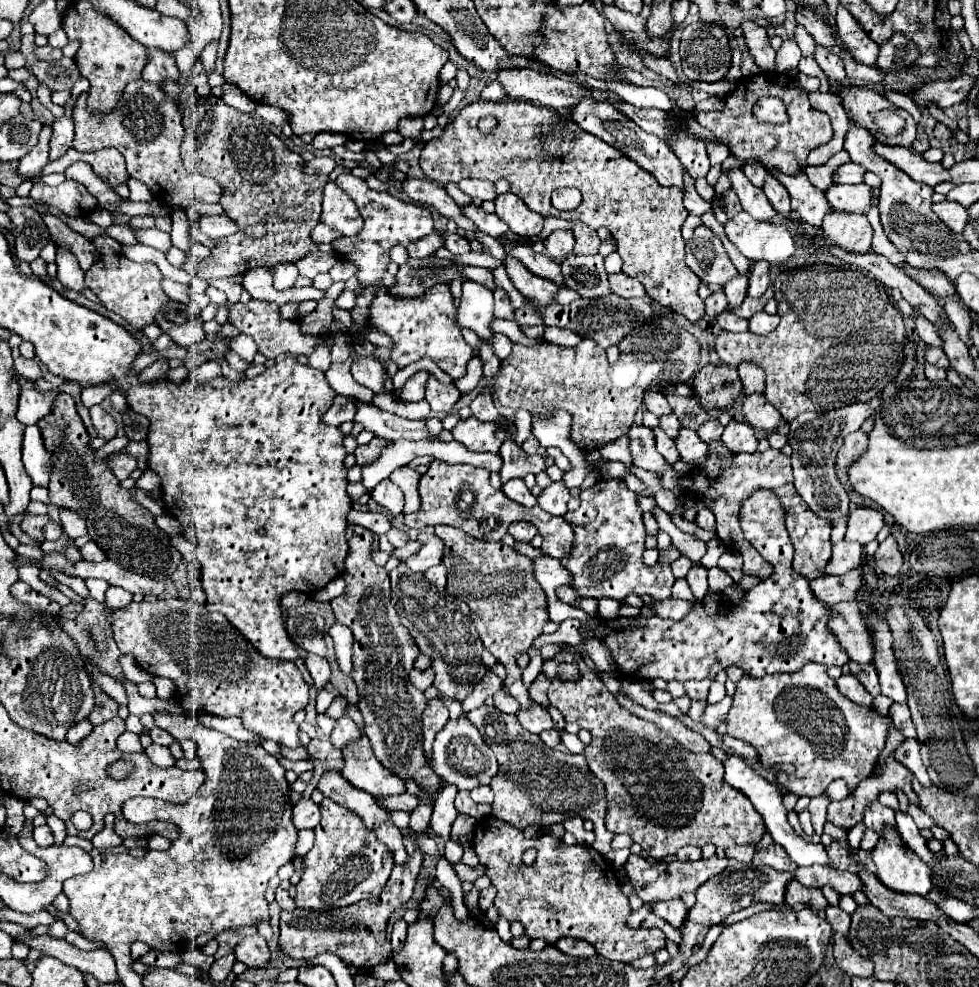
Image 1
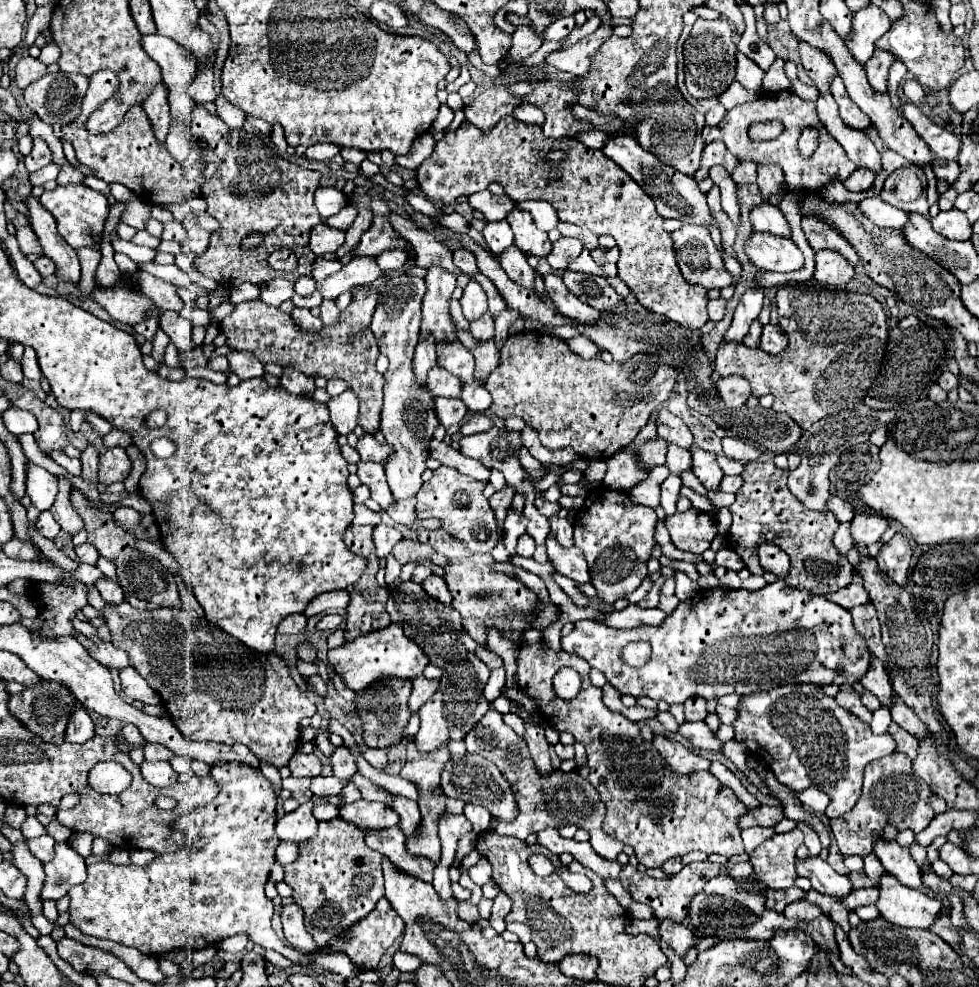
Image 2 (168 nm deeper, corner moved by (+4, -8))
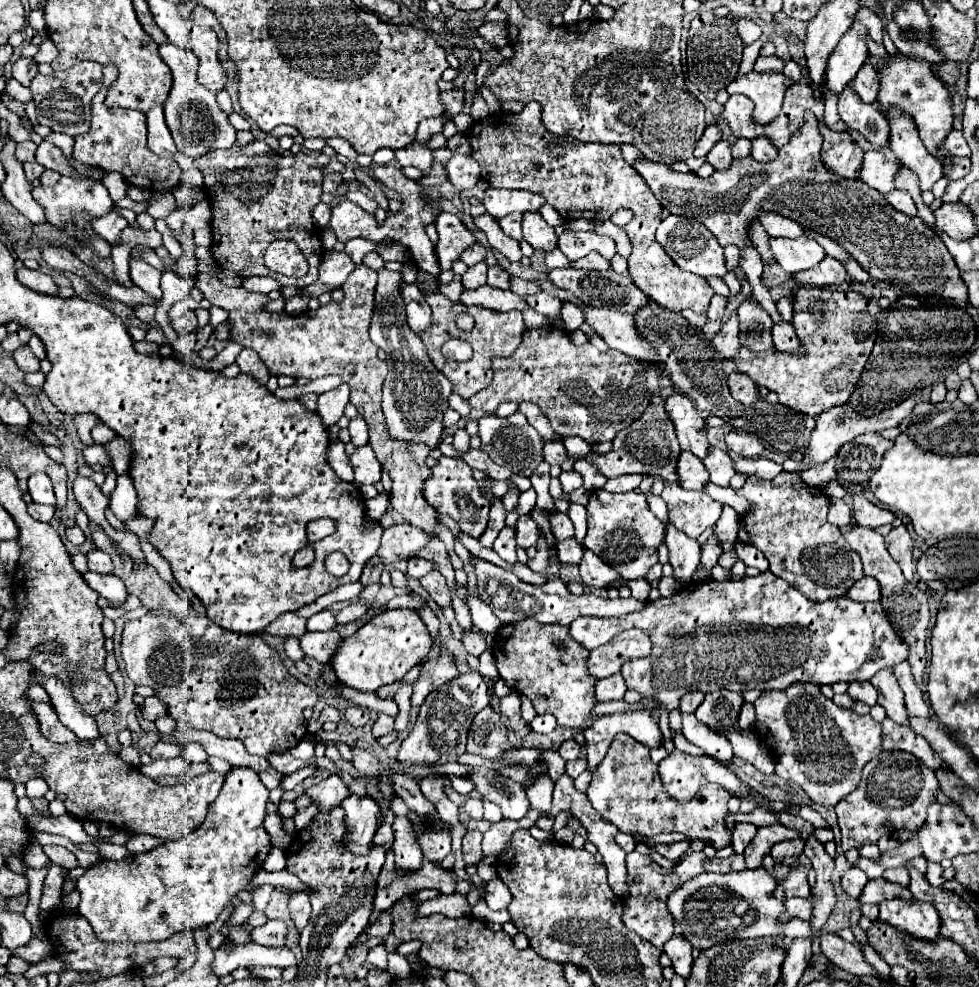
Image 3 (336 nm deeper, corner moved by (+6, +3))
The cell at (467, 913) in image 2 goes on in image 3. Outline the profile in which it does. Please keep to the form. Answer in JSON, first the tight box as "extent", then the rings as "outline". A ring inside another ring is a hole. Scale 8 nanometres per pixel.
{"extent":[416,894,470,918],"outline":[[[450,894],[450,896],[436,896],[432,900],[426,900],[422,902],[418,908],[416,908],[416,916],[430,916],[430,914],[442,914],[442,916],[448,916],[448,918],[460,918],[460,916],[470,916],[470,906],[466,902],[466,896],[462,894]]]}

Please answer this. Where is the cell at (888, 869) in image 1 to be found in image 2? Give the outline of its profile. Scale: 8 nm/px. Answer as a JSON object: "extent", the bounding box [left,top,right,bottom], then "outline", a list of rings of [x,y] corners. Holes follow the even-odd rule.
{"extent":[876,871,942,929],"outline":[[[888,871],[880,877],[880,897],[876,907],[880,915],[900,927],[916,927],[916,929],[930,929],[934,917],[940,913],[942,903],[934,897],[924,895],[918,889],[910,889],[898,883],[894,875]]]}

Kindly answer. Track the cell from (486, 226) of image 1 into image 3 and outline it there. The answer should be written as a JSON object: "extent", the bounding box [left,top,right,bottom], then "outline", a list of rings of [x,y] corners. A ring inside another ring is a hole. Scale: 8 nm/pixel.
{"extent":[498,214,522,242],"outline":[[[508,214],[508,216],[500,218],[498,222],[500,222],[502,230],[504,230],[510,238],[514,238],[514,240],[518,240],[518,242],[522,240],[522,216],[520,216],[520,214]]]}

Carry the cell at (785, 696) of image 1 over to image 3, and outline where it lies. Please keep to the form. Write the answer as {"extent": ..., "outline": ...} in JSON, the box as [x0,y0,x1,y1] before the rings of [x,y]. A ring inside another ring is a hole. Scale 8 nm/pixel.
{"extent":[754,684,882,806],"outline":[[[794,684],[788,692],[764,692],[754,706],[756,730],[776,760],[776,776],[802,788],[814,804],[836,806],[858,788],[864,764],[882,752],[880,724],[836,706],[814,684]]]}

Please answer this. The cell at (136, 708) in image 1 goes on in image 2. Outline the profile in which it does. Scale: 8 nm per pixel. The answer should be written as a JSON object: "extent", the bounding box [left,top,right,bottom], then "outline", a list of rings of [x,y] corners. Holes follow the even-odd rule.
{"extent":[122,723,145,745],"outline":[[[126,723],[122,733],[124,733],[124,737],[126,737],[126,741],[129,744],[143,745],[145,743],[145,739],[140,734],[138,728],[132,723]]]}

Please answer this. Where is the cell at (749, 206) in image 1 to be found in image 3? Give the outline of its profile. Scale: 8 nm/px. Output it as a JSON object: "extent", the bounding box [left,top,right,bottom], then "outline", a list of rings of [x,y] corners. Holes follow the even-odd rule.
{"extent":[760,214,804,238],"outline":[[[760,214],[760,224],[772,238],[800,238],[804,234],[804,228],[784,216],[774,216],[774,214]]]}

